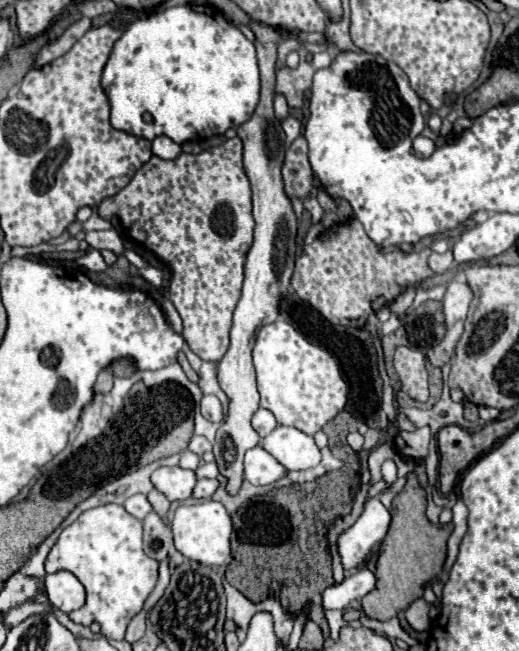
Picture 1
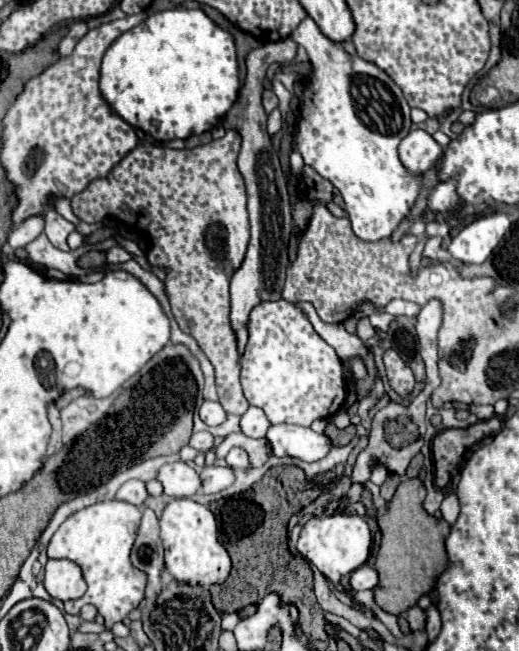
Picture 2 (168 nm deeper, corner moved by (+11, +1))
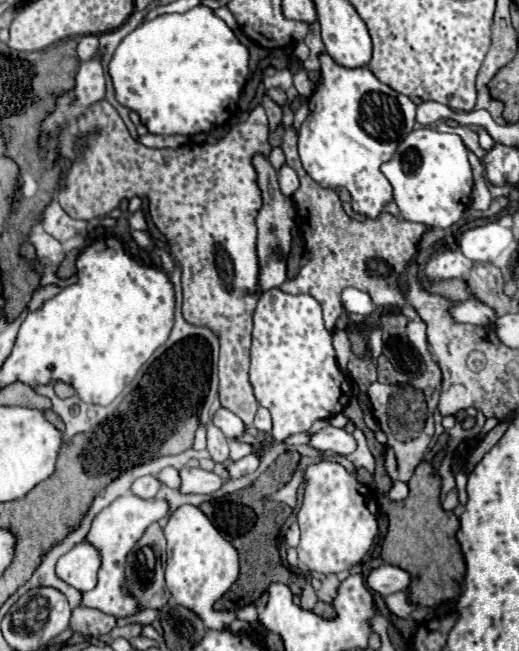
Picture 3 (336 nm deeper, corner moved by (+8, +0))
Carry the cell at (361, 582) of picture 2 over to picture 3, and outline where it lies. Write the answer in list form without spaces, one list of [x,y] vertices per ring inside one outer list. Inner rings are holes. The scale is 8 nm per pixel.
[[[384,564],[380,568],[374,568],[366,578],[368,588],[378,592],[380,596],[406,590],[408,582],[410,582],[408,572],[404,572],[402,568],[396,568],[396,566],[388,566],[388,564]]]

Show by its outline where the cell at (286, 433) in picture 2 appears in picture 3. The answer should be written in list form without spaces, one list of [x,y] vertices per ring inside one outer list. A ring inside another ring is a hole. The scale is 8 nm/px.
[[[326,426],[320,432],[310,434],[308,444],[318,452],[330,452],[330,454],[342,454],[342,456],[354,452],[356,448],[356,440],[352,438],[352,434],[334,426]]]

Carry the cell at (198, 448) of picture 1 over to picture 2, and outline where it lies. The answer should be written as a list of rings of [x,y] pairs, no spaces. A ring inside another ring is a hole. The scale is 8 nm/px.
[[[201,431],[201,433],[193,433],[191,441],[189,441],[191,447],[195,449],[201,449],[201,451],[209,451],[213,447],[213,435],[209,431]]]

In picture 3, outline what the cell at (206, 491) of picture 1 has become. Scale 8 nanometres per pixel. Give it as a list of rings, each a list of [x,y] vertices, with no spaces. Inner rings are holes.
[[[252,452],[250,456],[246,456],[246,458],[238,460],[238,462],[232,462],[232,464],[228,464],[228,466],[226,466],[226,470],[228,470],[230,478],[234,480],[234,478],[242,478],[242,476],[248,476],[248,474],[256,472],[256,468],[258,468],[258,462],[260,462],[258,454],[254,454],[254,452]]]

